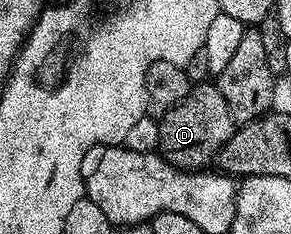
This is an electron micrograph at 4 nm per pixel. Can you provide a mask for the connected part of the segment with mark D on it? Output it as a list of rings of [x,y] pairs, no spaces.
[[[192,84],[191,89],[178,103],[158,118],[159,143],[157,152],[163,160],[184,171],[203,171],[212,164],[220,145],[233,132],[231,113],[219,94],[218,84]]]

